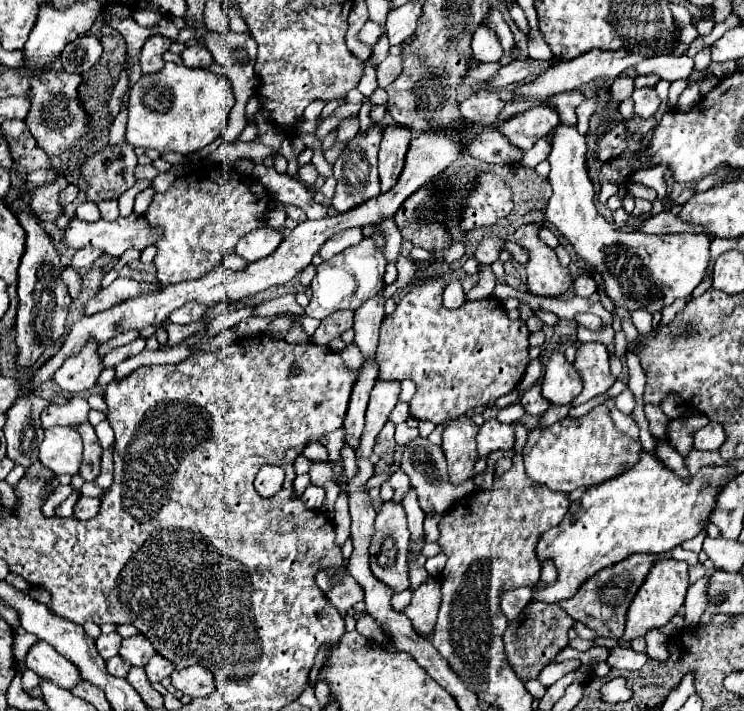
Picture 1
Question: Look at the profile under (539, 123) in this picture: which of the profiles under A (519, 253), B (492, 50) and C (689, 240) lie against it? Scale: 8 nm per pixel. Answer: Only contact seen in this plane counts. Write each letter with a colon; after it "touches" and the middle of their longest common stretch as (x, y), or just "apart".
A: apart
B: apart
C: touches (553, 128)

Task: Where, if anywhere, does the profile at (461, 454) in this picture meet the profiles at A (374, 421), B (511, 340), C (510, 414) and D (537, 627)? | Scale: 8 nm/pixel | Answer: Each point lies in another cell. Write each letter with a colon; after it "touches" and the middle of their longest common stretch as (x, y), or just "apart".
A: apart
B: touches (456, 417)
C: apart
D: apart

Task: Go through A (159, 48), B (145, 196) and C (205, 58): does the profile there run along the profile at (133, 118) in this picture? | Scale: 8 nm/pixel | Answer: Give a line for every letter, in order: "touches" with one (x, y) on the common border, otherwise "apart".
A: touches (156, 72)
B: apart
C: touches (194, 67)

